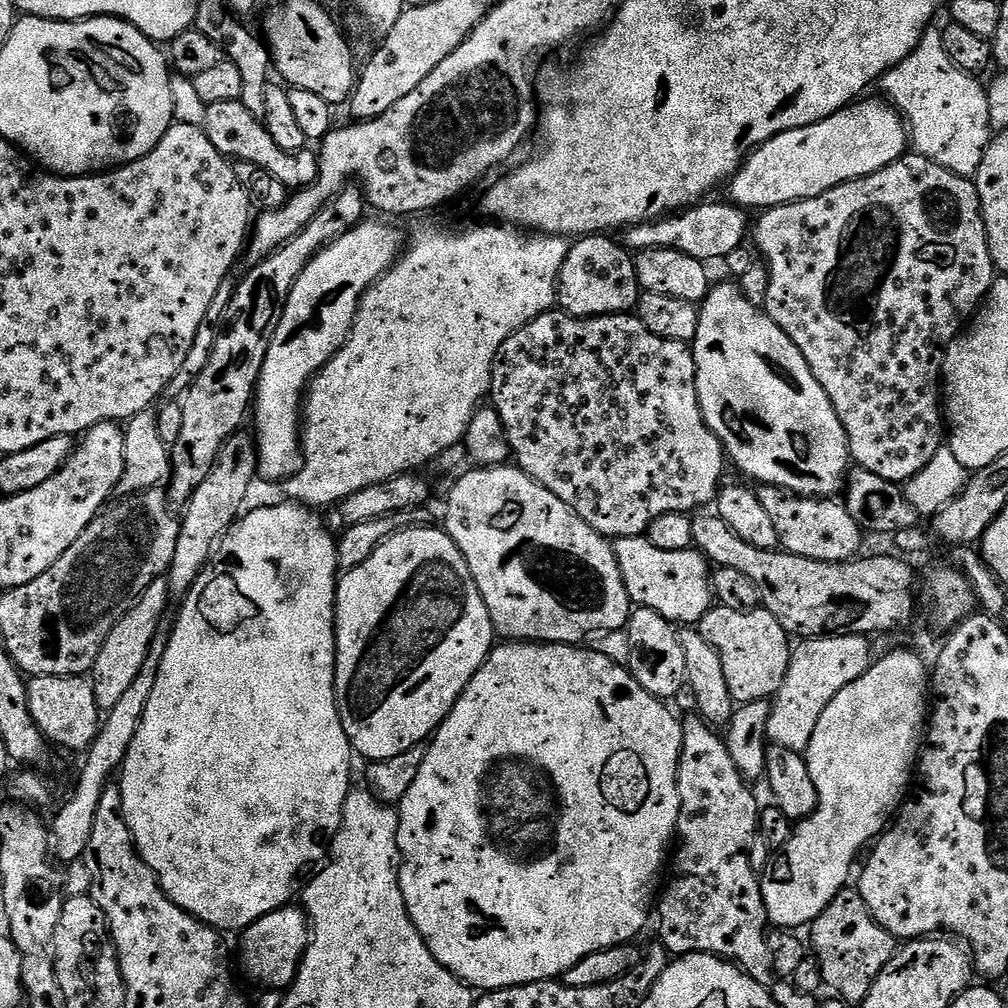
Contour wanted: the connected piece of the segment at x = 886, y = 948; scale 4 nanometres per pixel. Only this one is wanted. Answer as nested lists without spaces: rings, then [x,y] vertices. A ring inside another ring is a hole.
[[[845,887],[844,891],[838,893],[834,898],[834,902],[830,902],[830,906],[826,906],[826,910],[822,910],[822,914],[818,919],[812,921],[810,925],[812,931],[812,944],[810,940],[810,948],[814,951],[815,960],[820,963],[820,973],[827,987],[832,987],[839,999],[845,1000],[850,1006],[863,1005],[866,994],[870,994],[870,986],[874,986],[874,982],[880,976],[883,968],[890,963],[892,957],[898,951],[898,941],[896,937],[891,936],[879,922],[868,913],[866,902],[862,902],[859,891],[855,887]]]

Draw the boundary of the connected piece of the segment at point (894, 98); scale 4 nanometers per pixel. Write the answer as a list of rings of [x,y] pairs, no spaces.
[[[929,30],[924,33],[918,46],[898,66],[894,66],[882,77],[883,95],[904,118],[910,133],[910,144],[919,155],[925,156],[930,162],[942,166],[959,176],[975,177],[978,166],[982,166],[984,151],[992,141],[993,130],[990,126],[990,102],[988,89],[969,72],[958,70],[954,62],[950,62],[950,54],[946,54],[944,33],[940,30]]]

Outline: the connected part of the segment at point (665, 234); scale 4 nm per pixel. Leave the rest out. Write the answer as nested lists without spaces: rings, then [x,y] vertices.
[[[701,202],[691,208],[661,216],[658,220],[650,220],[646,224],[631,225],[623,233],[622,240],[633,253],[639,254],[655,248],[678,250],[678,254],[690,254],[690,258],[698,258],[705,262],[723,261],[730,250],[741,247],[745,243],[744,235],[749,235],[749,213],[745,209],[731,203],[708,204]]]

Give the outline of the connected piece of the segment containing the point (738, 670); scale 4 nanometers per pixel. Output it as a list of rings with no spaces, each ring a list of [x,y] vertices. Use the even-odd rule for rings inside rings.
[[[713,606],[700,620],[698,627],[702,638],[706,638],[706,642],[718,650],[726,683],[737,705],[773,699],[786,678],[793,651],[788,632],[778,626],[778,618],[774,618],[774,614],[762,606],[749,612]]]

